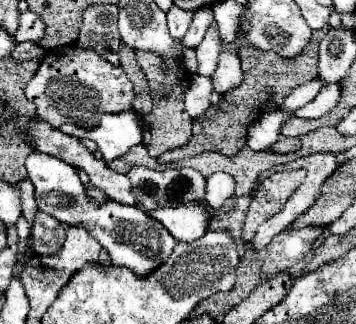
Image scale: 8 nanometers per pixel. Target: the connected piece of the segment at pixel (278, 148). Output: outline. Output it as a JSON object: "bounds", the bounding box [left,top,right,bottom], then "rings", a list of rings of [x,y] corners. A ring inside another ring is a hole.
{"bounds":[270,135,300,153],"rings":[[[280,135],[280,139],[270,147],[270,151],[272,153],[290,153],[290,151],[296,151],[298,147],[300,147],[300,139]]]}

